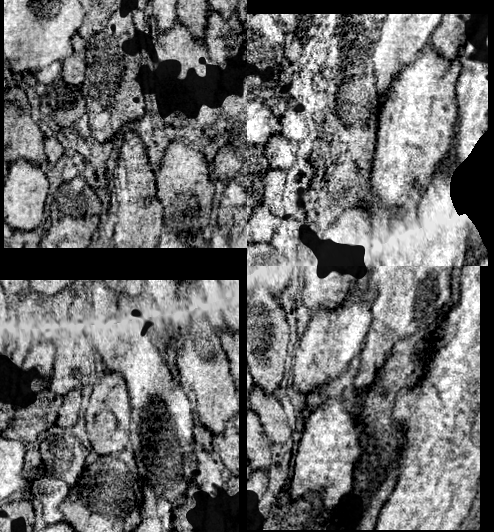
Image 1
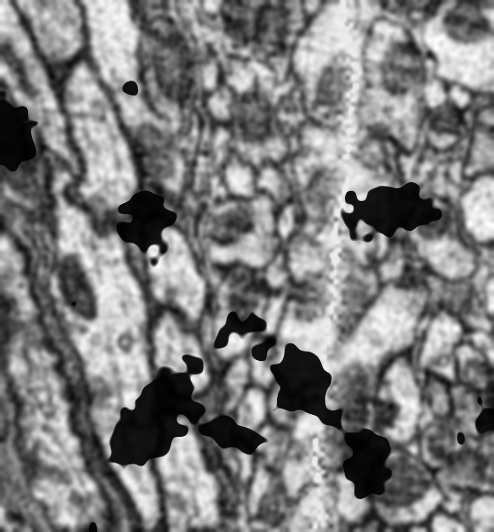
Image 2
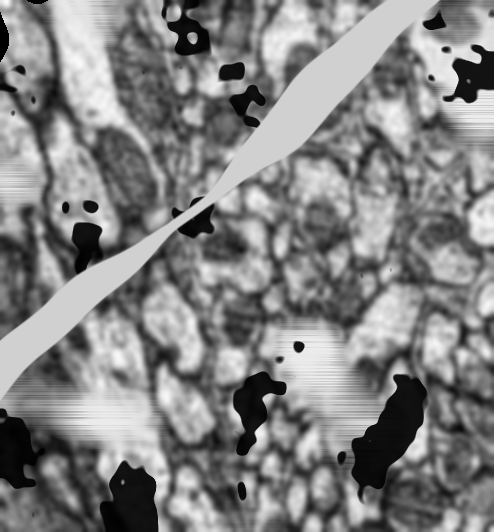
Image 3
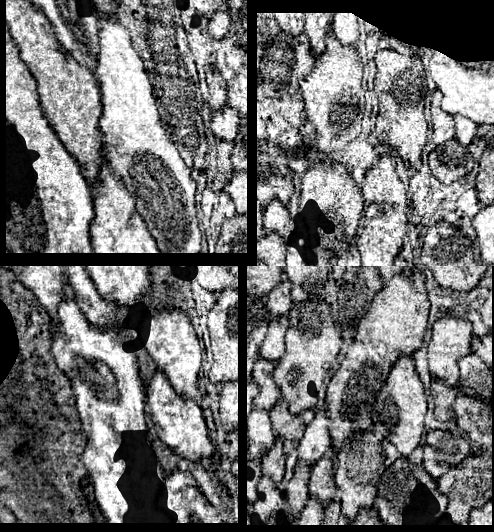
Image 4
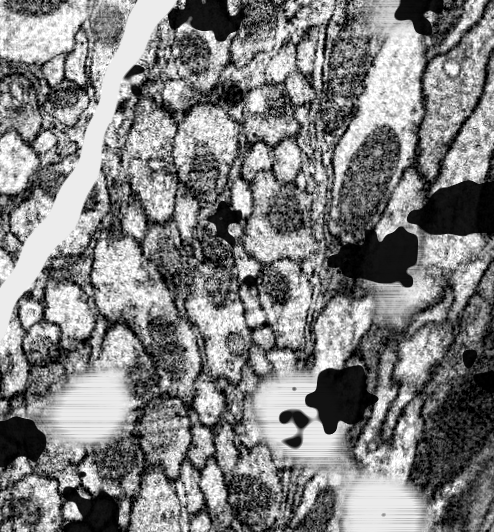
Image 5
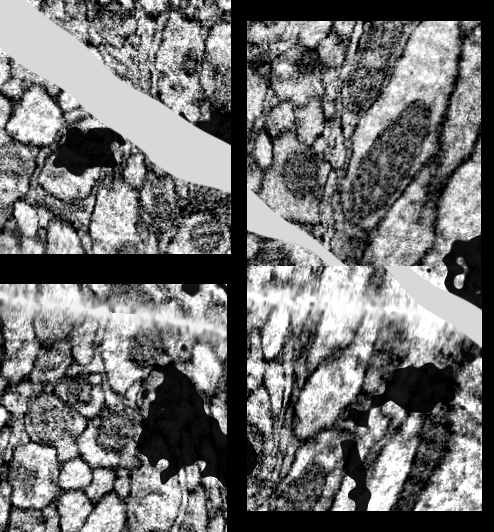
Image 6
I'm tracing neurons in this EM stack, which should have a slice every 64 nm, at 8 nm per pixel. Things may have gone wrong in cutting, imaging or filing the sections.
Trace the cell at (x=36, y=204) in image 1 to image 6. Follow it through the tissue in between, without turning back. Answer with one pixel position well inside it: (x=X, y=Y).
(x=35, y=123)

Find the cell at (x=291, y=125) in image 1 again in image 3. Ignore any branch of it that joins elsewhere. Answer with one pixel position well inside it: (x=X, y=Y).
(x=183, y=85)

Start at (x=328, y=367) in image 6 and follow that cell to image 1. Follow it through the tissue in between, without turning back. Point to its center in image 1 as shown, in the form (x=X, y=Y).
(x=334, y=339)

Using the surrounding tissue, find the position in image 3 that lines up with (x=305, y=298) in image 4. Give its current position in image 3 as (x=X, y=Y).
(x=302, y=293)

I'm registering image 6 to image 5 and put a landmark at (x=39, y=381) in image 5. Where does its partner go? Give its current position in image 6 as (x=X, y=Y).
(x=46, y=361)

